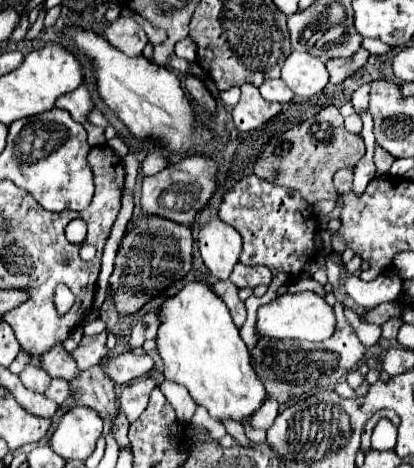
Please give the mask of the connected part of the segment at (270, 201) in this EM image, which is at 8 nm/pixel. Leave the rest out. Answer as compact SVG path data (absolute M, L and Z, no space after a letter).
M250 174L248 178L242 178L234 188L230 188L224 194L218 216L222 222L236 228L244 238L240 262L246 266L264 264L272 270L272 282L268 286L268 292L262 298L248 298L246 302L248 320L240 328L240 336L246 342L246 346L252 350L256 346L254 322L258 320L256 318L258 306L264 306L266 302L272 302L274 298L278 298L278 288L288 286L292 280L296 280L304 264L316 258L318 250L316 250L314 238L318 234L318 220L312 212L312 206L302 198L302 194L298 194L298 190L274 186L254 174Z

